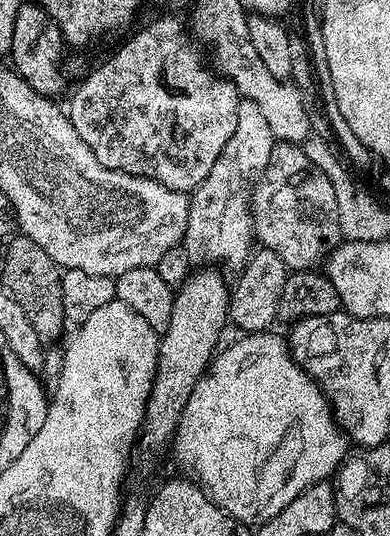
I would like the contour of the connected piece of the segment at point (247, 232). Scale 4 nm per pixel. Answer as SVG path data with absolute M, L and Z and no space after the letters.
M246 100L240 101L237 128L233 128L229 144L221 148L221 156L217 156L217 164L213 164L209 176L205 176L199 187L189 194L189 220L185 224L181 244L189 252L192 263L218 264L224 271L232 272L242 270L247 263L253 253L255 238L255 225L251 219L253 183L267 167L276 145L277 139L269 128L269 120L265 120L261 113L261 108Z

